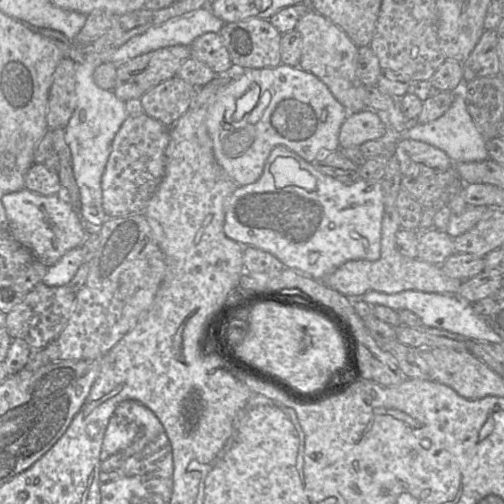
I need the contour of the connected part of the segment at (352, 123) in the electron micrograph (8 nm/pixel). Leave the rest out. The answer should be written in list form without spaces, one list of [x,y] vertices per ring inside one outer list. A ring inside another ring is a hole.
[[[374,110],[349,112],[339,132],[340,148],[359,147],[366,141],[388,138],[388,128]]]

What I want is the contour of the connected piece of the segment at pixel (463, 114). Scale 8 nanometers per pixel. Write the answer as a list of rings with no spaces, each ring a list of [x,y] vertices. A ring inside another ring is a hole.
[[[456,94],[451,107],[439,118],[428,123],[413,122],[413,125],[398,135],[398,139],[412,139],[430,144],[444,151],[453,163],[483,161],[489,159],[486,139],[476,127],[467,110],[465,98]]]

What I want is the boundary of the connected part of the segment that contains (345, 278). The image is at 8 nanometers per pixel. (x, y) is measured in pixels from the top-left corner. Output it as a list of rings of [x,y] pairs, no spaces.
[[[391,155],[385,175],[380,182],[384,203],[380,258],[376,261],[353,260],[344,263],[322,280],[331,289],[351,299],[360,298],[368,291],[395,294],[406,290],[415,290],[428,293],[457,294],[463,281],[447,276],[441,269],[441,265],[430,264],[419,258],[406,258],[397,249],[396,233],[401,228],[396,199],[401,189],[401,180],[399,162],[394,155]]]

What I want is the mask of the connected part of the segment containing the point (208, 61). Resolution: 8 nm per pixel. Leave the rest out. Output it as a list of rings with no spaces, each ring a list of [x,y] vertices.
[[[208,32],[190,45],[191,57],[209,66],[217,75],[228,73],[233,63],[219,33]]]

